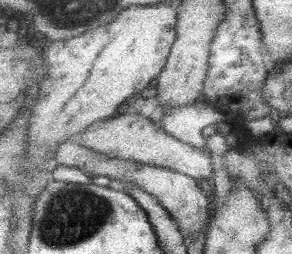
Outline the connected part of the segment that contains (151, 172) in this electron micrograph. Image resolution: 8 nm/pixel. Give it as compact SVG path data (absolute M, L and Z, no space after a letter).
M66 141L57 146L57 153L53 159L59 161L59 165L72 166L86 172L87 174L97 176L107 176L112 180L123 180L123 182L131 182L139 188L143 188L145 192L153 194L157 198L158 203L170 211L171 216L179 223L185 237L197 237L203 231L207 222L212 217L209 212L211 202L207 198L208 193L199 188L199 181L189 175L167 169L165 167L149 165L149 163L141 163L132 161L131 159L122 159L115 156L107 156L90 148L83 146L80 142Z

